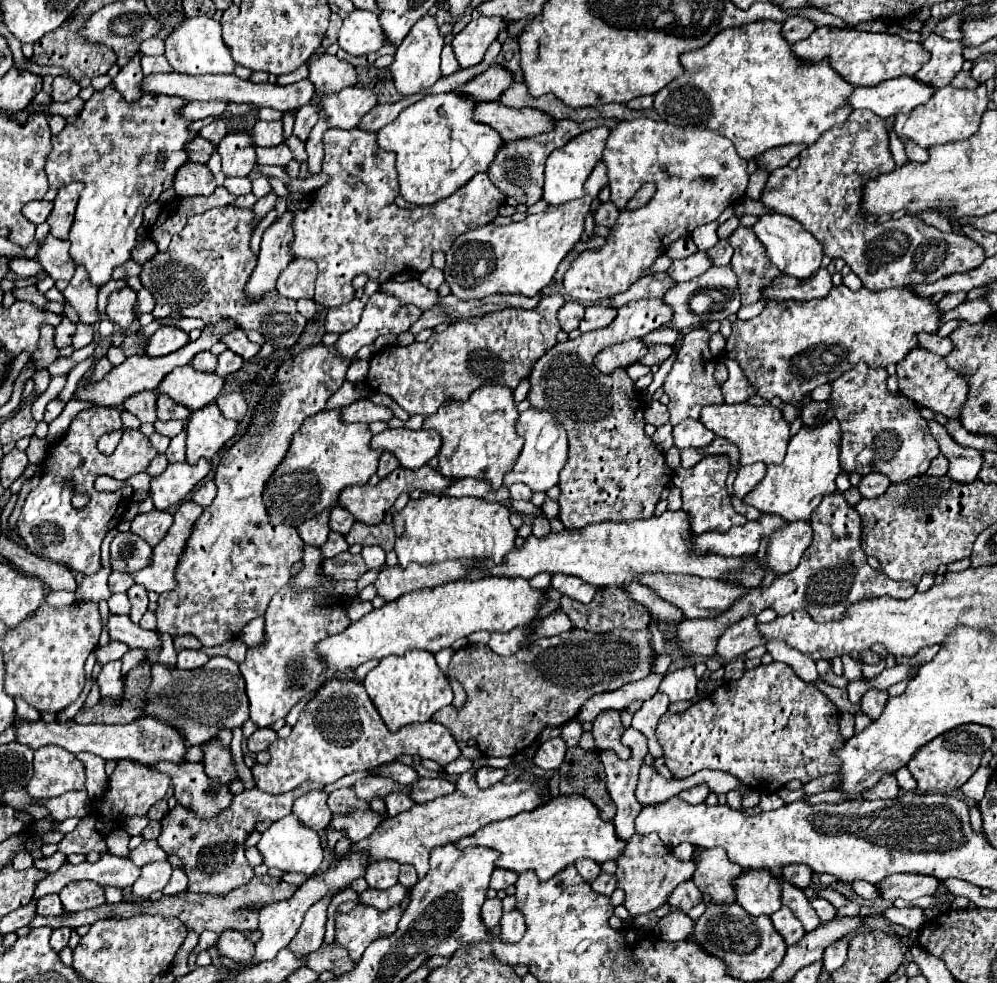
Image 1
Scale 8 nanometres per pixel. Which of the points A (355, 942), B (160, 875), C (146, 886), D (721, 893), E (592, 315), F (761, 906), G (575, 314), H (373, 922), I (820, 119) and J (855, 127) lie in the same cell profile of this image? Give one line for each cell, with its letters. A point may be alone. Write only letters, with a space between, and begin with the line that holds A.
A H
B C
D
E
F
G
I
J

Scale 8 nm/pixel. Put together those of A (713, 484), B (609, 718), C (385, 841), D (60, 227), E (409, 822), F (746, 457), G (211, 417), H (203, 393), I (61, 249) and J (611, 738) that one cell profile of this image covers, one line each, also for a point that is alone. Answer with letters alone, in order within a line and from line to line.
A
B J
C E
D
F
G
H
I

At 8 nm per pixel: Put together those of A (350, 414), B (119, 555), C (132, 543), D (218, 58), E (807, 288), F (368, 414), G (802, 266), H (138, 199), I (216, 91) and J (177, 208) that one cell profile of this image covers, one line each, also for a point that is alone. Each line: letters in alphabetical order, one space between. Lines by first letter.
A F
B C
D
E
G
H
I
J

